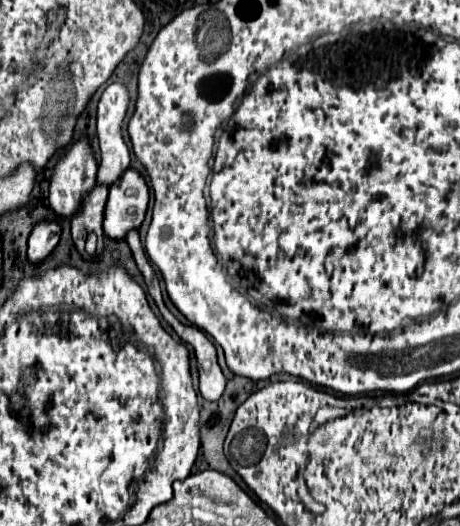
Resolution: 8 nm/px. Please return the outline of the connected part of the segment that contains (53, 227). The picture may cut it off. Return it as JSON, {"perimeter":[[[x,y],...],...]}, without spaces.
{"perimeter":[[[41,220],[35,224],[31,236],[29,236],[29,250],[27,256],[31,262],[41,262],[45,256],[51,254],[51,250],[57,246],[61,238],[61,224],[57,220]]]}

